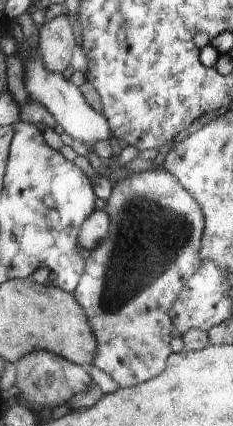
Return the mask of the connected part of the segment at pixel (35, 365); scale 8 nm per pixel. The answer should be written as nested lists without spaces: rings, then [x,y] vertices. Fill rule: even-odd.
[[[35,350],[31,355],[24,355],[17,363],[16,385],[25,399],[38,410],[49,407],[51,410],[70,399],[79,392],[86,392],[97,385],[87,374],[86,367],[71,363],[68,359],[43,350]]]

